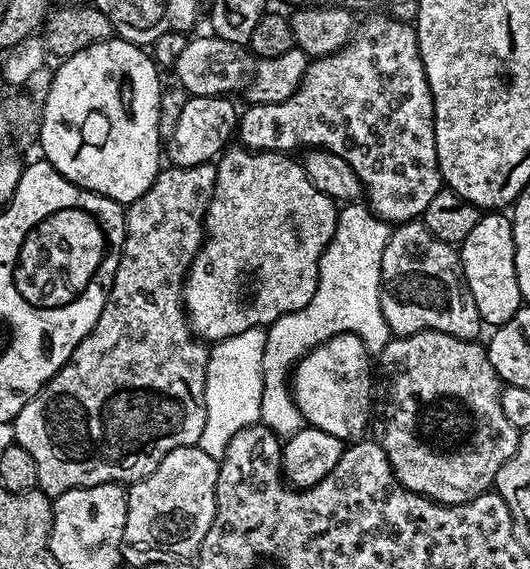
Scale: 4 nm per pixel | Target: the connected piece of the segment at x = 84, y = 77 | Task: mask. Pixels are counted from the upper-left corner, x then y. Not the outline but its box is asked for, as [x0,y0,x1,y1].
[40,38,163,206]

